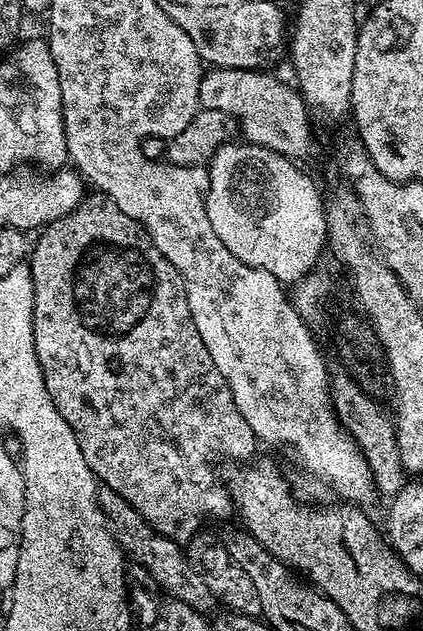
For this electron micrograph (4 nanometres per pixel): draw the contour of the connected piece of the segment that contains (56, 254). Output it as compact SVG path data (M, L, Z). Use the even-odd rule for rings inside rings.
M87 194L72 213L41 228L37 236L39 239L35 243L33 240L32 250L28 255L28 266L34 290L34 352L40 361L48 393L56 409L60 409L64 421L68 421L72 433L76 433L80 453L84 453L84 461L88 461L95 479L120 493L120 497L124 497L124 501L128 501L128 505L132 505L132 509L136 509L140 517L144 517L144 521L152 525L152 529L156 529L162 535L170 533L170 539L186 543L203 530L202 522L205 519L226 519L230 511L232 515L230 493L226 490L220 475L218 479L217 473L214 472L214 459L223 455L226 459L234 459L230 461L241 460L238 458L248 454L256 446L256 440L252 429L248 429L248 421L244 421L244 417L240 417L240 409L236 409L236 397L232 397L232 389L228 389L226 379L220 377L216 365L212 365L212 353L208 353L208 345L204 345L204 341L200 341L200 333L196 333L196 325L188 309L186 282L182 280L182 275L174 268L172 261L168 261L168 257L164 257L160 249L156 249L146 229L132 221L128 213L120 213L120 209L110 200L109 195L93 194Z

